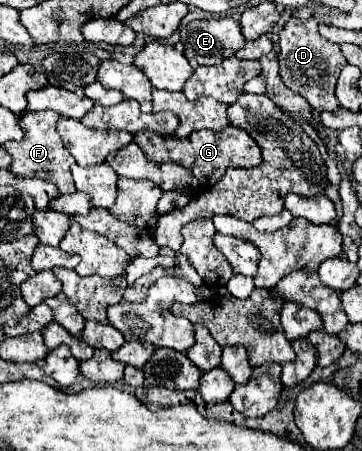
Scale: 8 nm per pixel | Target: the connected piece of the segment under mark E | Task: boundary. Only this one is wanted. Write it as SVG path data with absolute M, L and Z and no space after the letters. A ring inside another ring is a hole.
M232 16L194 20L182 30L184 56L192 66L220 64L244 46L240 24Z

